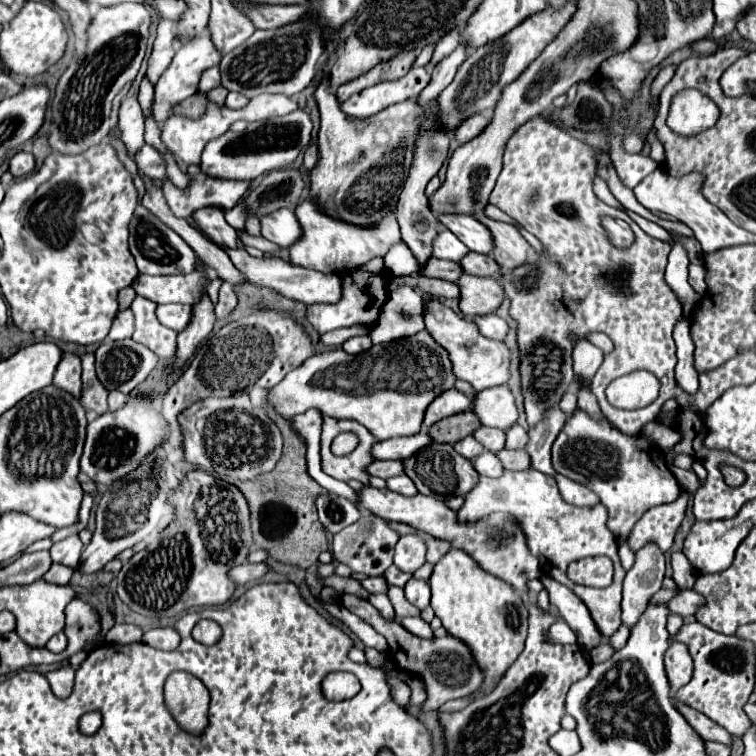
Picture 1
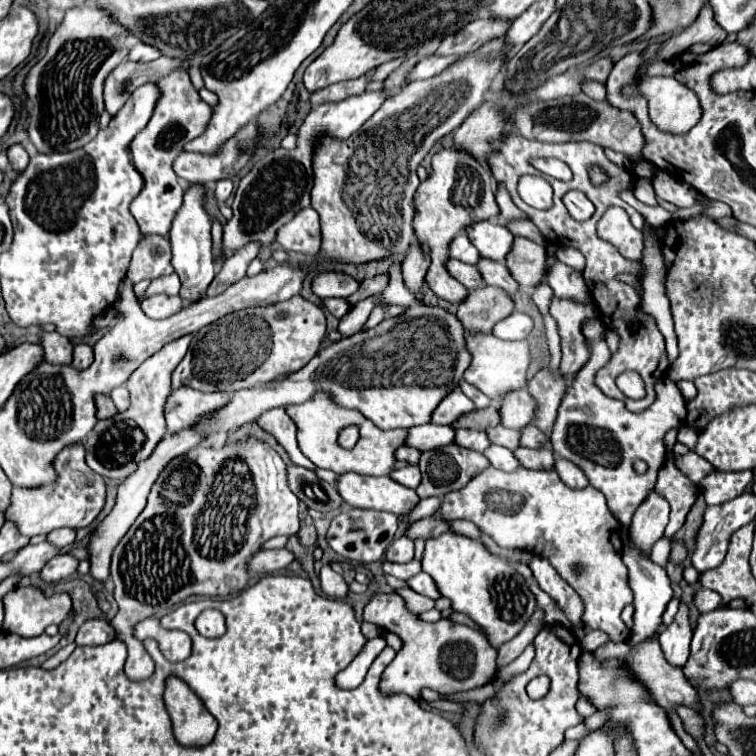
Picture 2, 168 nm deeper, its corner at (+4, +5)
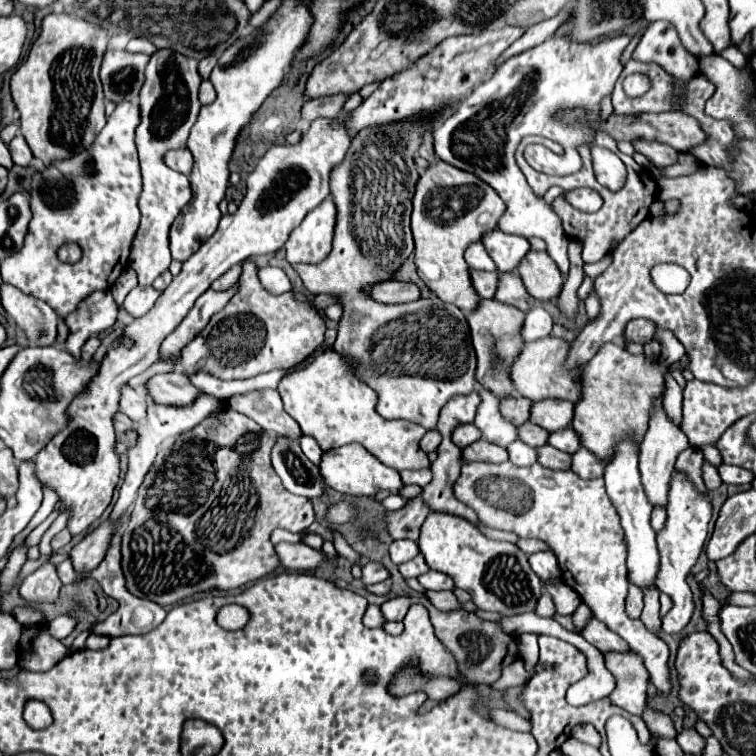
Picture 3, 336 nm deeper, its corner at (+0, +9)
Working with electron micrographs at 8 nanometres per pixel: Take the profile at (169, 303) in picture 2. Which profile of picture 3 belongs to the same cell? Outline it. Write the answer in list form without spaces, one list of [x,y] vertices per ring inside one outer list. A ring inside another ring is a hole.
[[[136,286],[128,292],[128,296],[120,304],[120,308],[126,310],[130,316],[142,316],[142,314],[146,314],[146,310],[150,310],[150,306],[154,306],[158,294],[162,294],[162,292],[154,290],[152,286]]]

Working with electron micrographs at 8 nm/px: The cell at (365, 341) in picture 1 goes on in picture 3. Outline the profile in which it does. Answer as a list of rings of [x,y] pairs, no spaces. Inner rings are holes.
[[[390,280],[390,282],[380,282],[378,286],[370,286],[370,296],[382,304],[404,304],[418,300],[420,290],[412,282]]]

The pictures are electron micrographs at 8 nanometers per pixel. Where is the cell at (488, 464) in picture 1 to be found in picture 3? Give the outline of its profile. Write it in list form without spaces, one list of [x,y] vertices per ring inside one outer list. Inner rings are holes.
[[[522,440],[512,442],[508,446],[508,454],[510,454],[510,462],[514,462],[516,466],[530,466],[530,464],[534,464],[538,460],[536,448],[524,444]]]

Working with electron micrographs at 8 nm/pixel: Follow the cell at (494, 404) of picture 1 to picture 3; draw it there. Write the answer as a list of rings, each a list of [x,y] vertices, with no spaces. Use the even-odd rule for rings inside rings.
[[[566,400],[534,402],[534,410],[530,412],[530,422],[538,422],[538,426],[550,432],[572,426],[572,418],[574,418],[574,402]]]

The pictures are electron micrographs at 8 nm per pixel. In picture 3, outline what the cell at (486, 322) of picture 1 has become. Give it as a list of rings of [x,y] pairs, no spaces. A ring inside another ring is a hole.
[[[540,304],[532,306],[530,312],[526,314],[524,328],[522,328],[524,340],[534,342],[534,340],[550,336],[550,332],[552,332],[552,316]]]

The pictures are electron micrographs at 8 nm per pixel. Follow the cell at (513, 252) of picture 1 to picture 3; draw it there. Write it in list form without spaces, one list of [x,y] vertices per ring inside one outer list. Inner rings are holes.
[[[530,250],[526,262],[518,266],[518,274],[534,300],[552,302],[562,290],[564,276],[546,252]]]

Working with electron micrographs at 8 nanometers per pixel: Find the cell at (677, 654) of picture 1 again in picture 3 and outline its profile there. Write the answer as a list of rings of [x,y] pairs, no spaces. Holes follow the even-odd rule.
[[[674,470],[670,476],[670,488],[668,488],[668,504],[666,504],[668,518],[664,522],[664,528],[656,534],[658,542],[658,554],[660,554],[660,566],[656,574],[656,588],[660,592],[666,592],[672,598],[672,608],[670,612],[662,618],[662,628],[668,634],[680,632],[692,618],[694,612],[694,602],[692,602],[692,592],[686,582],[690,568],[696,564],[706,536],[708,536],[708,522],[712,518],[712,502],[708,492],[700,492],[694,482],[680,470]]]

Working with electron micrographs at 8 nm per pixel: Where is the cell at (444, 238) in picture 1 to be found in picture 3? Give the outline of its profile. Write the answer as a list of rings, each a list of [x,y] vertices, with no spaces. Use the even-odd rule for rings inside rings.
[[[476,242],[466,250],[466,262],[472,270],[496,270],[496,266],[494,266],[492,258],[488,256],[482,242]]]

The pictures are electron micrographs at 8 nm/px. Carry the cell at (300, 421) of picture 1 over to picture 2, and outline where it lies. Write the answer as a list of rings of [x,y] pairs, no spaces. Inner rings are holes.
[[[284,408],[278,410],[268,410],[266,414],[262,414],[262,418],[258,418],[258,424],[270,432],[282,446],[284,450],[290,454],[290,460],[298,466],[304,466],[308,470],[316,470],[316,466],[302,454],[300,446],[298,446],[298,428],[294,424],[294,420],[286,414]]]

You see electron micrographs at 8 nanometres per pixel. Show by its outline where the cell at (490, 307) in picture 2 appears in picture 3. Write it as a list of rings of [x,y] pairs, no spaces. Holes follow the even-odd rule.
[[[494,298],[492,300],[480,300],[478,308],[472,310],[470,314],[466,314],[470,334],[472,334],[472,344],[474,344],[474,350],[478,356],[476,378],[486,390],[490,390],[498,398],[516,394],[516,388],[510,380],[510,368],[524,348],[524,338],[522,338],[524,318],[526,318],[526,314],[520,312],[518,308],[496,302]]]

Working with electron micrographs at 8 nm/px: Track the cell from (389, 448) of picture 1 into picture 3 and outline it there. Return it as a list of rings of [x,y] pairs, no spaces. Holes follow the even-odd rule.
[[[474,424],[458,426],[458,430],[454,430],[454,444],[458,444],[460,448],[466,448],[466,446],[478,442],[480,438],[482,438],[482,434]]]

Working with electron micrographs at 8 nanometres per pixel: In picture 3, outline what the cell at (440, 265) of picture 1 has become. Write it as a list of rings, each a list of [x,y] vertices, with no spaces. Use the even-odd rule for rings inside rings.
[[[470,270],[470,276],[472,276],[472,284],[480,298],[494,298],[494,292],[498,286],[498,272]]]

